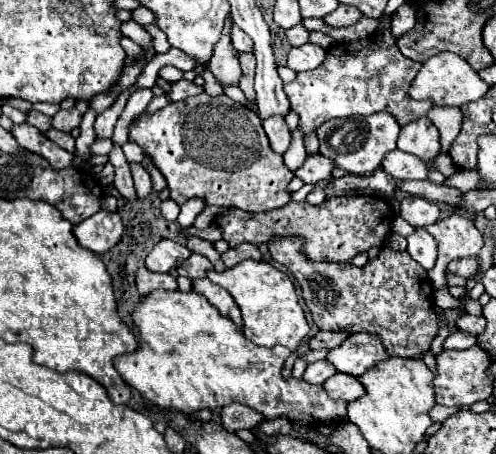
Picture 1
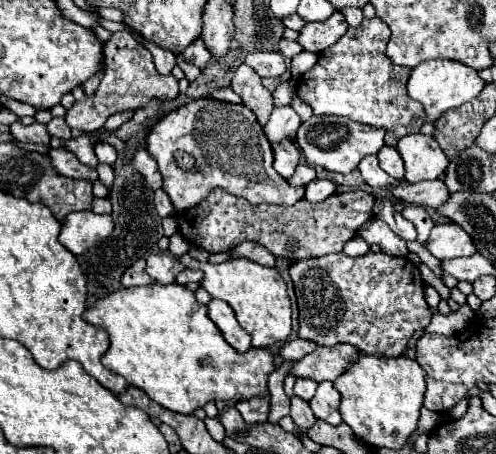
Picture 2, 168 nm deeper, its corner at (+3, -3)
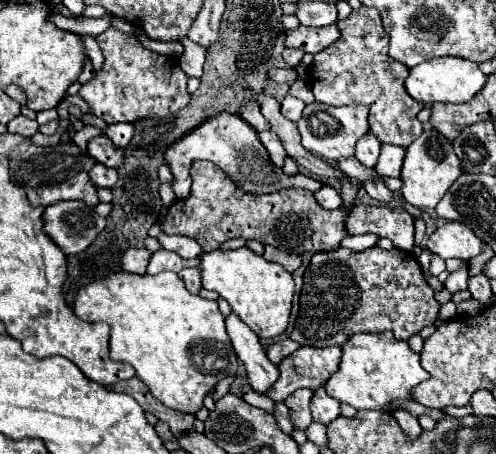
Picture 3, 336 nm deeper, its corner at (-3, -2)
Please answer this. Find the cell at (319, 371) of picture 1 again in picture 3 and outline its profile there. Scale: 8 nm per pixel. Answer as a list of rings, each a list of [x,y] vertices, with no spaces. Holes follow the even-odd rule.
[[[297,389],[295,393],[291,393],[291,397],[283,401],[289,409],[289,419],[295,429],[307,429],[307,425],[313,421],[309,411],[311,397],[313,397],[311,389]]]

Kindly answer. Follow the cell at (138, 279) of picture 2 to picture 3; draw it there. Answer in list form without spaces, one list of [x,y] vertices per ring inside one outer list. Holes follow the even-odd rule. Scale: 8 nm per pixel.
[[[127,249],[123,253],[123,259],[121,259],[121,267],[129,273],[139,273],[143,275],[145,269],[147,269],[147,263],[151,259],[151,251],[147,249]]]

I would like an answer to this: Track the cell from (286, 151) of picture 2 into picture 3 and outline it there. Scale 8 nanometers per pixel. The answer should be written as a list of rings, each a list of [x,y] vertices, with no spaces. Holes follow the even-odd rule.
[[[261,131],[261,133],[259,133],[259,141],[263,141],[263,147],[267,149],[269,159],[271,159],[277,167],[281,167],[283,161],[285,161],[285,157],[287,157],[287,153],[285,153],[279,137],[277,137],[273,131]]]

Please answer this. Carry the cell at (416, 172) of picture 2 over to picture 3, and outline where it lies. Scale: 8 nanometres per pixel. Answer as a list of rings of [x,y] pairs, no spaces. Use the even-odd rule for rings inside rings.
[[[423,131],[419,139],[407,147],[407,155],[401,169],[401,195],[407,203],[421,207],[421,209],[433,209],[441,197],[447,193],[447,189],[455,183],[455,179],[461,175],[461,161],[455,155],[451,143],[439,133],[439,131]]]

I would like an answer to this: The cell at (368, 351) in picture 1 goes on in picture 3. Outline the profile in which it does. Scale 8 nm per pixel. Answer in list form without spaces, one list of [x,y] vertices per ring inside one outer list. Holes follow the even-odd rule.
[[[299,347],[293,355],[285,357],[279,363],[281,377],[267,393],[273,401],[283,401],[283,397],[291,395],[297,389],[319,389],[327,383],[327,377],[337,371],[341,359],[339,347]]]

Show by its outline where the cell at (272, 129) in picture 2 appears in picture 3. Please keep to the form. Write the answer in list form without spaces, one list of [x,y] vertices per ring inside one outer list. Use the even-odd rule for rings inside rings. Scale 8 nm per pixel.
[[[285,95],[285,99],[281,101],[281,113],[291,121],[299,121],[303,107],[305,107],[305,103],[293,95]]]

